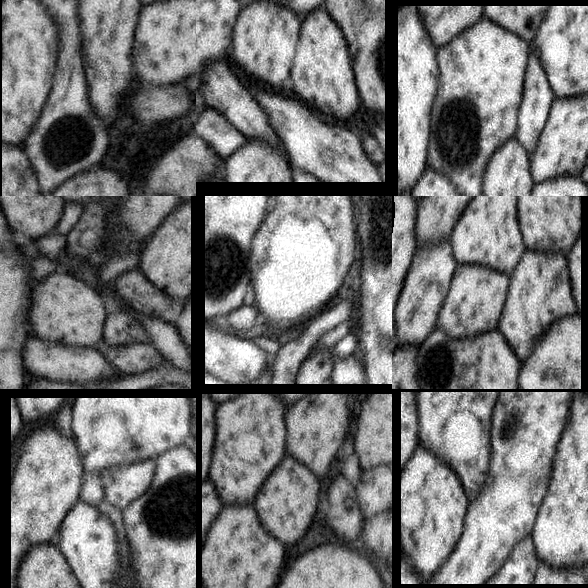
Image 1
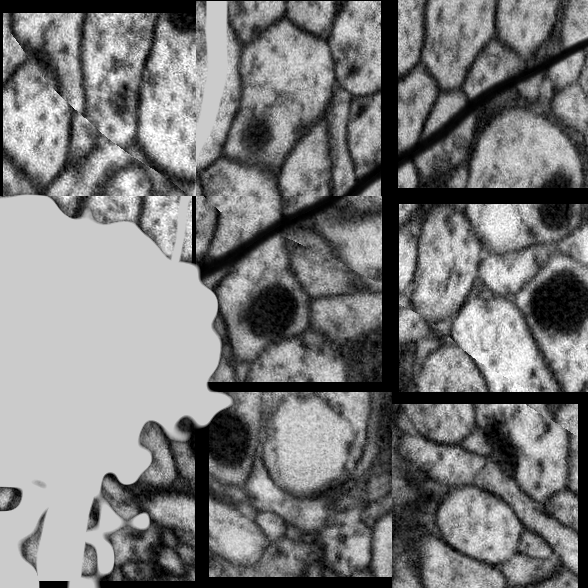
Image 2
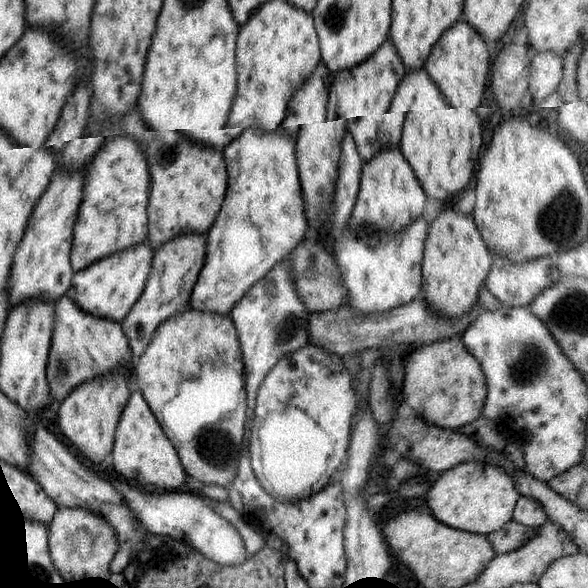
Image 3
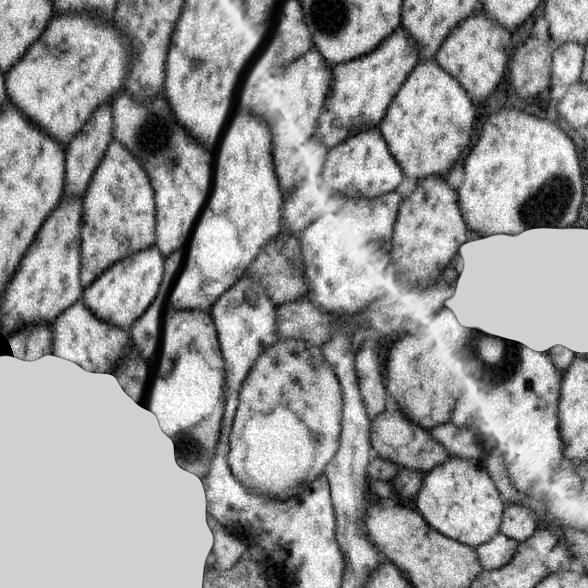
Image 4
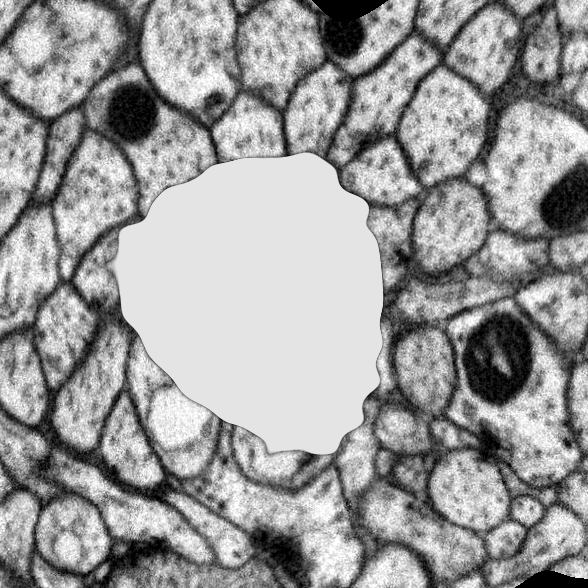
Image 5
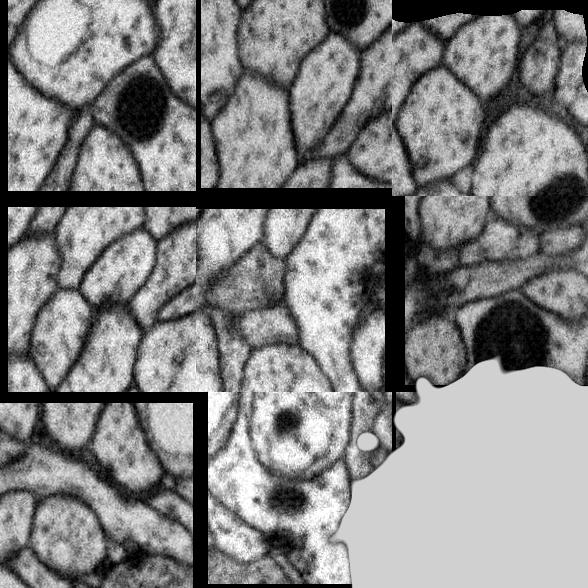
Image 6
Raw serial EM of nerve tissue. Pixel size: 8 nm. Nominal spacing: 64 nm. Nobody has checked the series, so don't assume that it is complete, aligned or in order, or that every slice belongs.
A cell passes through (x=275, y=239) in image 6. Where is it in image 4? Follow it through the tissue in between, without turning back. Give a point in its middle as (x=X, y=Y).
(x=299, y=208)

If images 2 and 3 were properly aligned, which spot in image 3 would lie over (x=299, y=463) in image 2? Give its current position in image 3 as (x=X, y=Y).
(x=281, y=472)

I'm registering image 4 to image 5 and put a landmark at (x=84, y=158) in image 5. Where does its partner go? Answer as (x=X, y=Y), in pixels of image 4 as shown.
(x=104, y=172)

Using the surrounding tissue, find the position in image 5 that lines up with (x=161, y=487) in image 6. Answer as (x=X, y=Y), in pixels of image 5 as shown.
(x=161, y=479)

